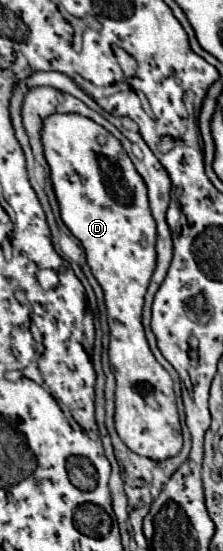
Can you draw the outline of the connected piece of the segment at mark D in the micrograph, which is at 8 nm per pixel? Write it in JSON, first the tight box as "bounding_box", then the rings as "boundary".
{"bounding_box":[43,114,181,460],"boundary":[[[55,114],[43,120],[43,154],[51,170],[51,184],[59,202],[61,220],[71,234],[83,244],[87,264],[103,288],[107,322],[109,322],[109,362],[115,374],[115,428],[119,438],[139,456],[151,460],[165,460],[175,456],[181,446],[181,426],[175,406],[173,380],[167,370],[155,360],[149,350],[143,326],[143,296],[147,292],[151,274],[155,270],[155,220],[149,210],[147,186],[137,174],[131,158],[125,154],[121,142],[103,126],[79,114]]]}

